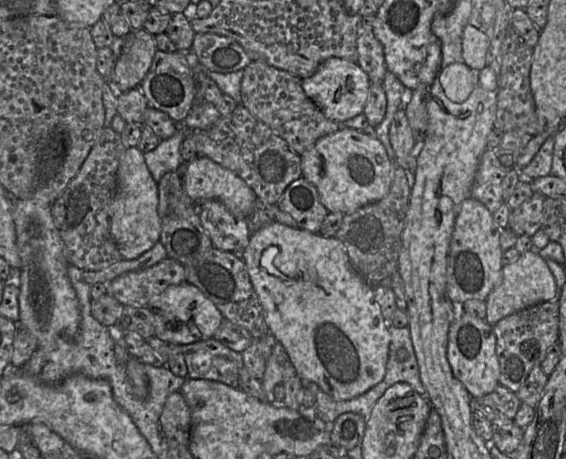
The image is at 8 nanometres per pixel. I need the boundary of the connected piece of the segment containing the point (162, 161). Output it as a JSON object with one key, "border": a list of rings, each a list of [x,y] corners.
{"border":[[[178,124],[178,130],[173,136],[161,140],[154,150],[144,153],[145,163],[157,184],[164,174],[176,172],[185,163],[180,147],[187,137],[187,130],[185,126],[180,127]]]}

